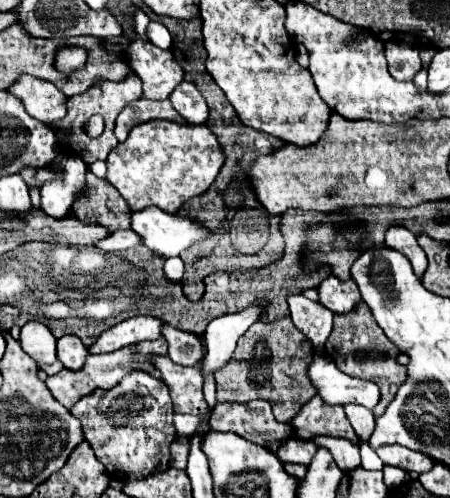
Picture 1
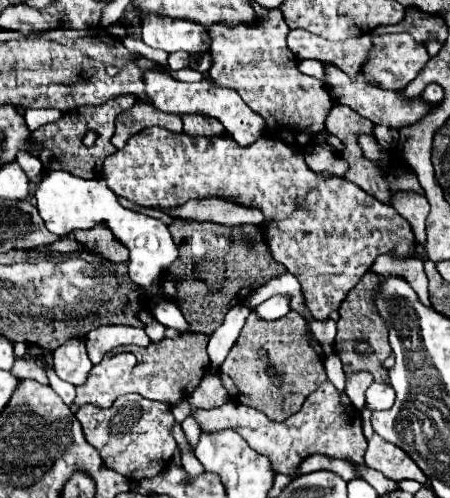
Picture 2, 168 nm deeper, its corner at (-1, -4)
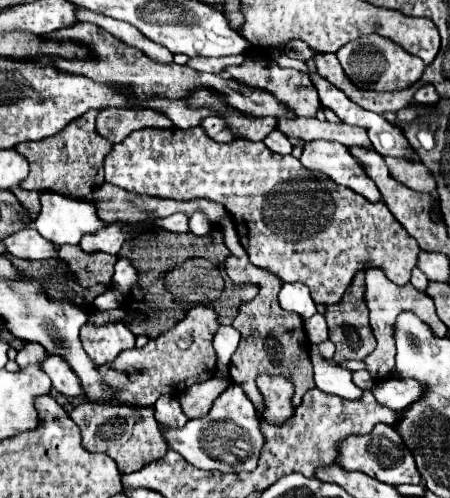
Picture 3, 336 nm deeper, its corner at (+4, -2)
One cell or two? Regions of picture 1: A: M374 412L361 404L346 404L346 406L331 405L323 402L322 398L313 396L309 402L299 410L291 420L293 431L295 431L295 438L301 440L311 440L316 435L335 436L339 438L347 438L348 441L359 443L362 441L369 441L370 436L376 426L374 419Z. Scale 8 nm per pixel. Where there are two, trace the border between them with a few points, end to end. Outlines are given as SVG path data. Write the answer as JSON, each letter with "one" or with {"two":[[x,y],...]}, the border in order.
{"A":{"two":[[343,406],[345,417],[360,441]]}}

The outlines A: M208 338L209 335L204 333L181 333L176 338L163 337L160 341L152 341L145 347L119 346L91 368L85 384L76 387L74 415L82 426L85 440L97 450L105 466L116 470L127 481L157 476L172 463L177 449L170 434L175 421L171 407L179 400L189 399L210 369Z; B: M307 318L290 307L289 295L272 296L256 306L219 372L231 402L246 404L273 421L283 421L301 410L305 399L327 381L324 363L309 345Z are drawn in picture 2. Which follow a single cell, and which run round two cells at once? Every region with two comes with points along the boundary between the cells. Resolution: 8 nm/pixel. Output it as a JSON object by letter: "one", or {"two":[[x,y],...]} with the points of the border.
{"A":{"two":[[170,407],[164,401],[129,392],[121,395],[106,408],[90,403],[75,408]]},"B":{"two":[[291,309],[282,317],[270,320],[262,318],[252,310]]}}

